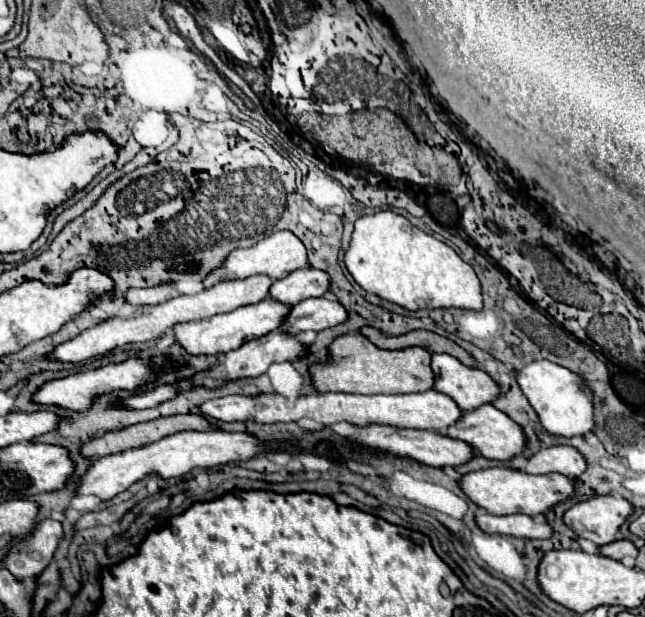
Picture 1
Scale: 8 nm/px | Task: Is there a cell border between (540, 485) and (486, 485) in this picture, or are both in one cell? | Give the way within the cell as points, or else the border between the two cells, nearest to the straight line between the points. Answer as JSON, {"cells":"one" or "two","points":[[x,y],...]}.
{"cells":"one","points":[[513,486]]}

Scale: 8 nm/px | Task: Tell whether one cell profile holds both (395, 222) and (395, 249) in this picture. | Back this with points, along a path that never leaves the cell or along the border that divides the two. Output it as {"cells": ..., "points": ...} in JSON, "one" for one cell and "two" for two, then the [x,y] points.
{"cells":"one","points":[[389,236]]}

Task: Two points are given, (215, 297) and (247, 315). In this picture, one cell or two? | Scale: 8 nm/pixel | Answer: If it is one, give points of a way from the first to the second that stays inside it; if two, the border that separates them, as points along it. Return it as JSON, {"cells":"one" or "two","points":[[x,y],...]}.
{"cells":"two","points":[[171,332],[176,324],[204,320],[204,318],[211,318],[216,314],[232,312],[232,310],[236,310],[240,306],[257,304],[268,297]]}

